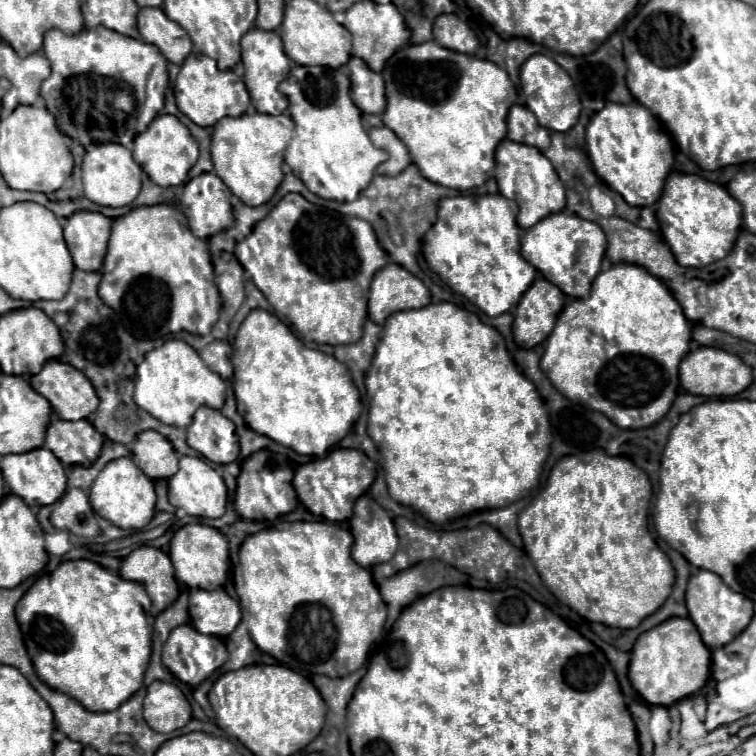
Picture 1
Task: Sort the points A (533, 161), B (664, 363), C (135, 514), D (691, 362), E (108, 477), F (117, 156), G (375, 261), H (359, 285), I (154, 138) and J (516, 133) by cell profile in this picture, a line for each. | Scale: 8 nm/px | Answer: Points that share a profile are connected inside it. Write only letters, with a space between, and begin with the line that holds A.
A
B
C E
D
F
G H
I
J

